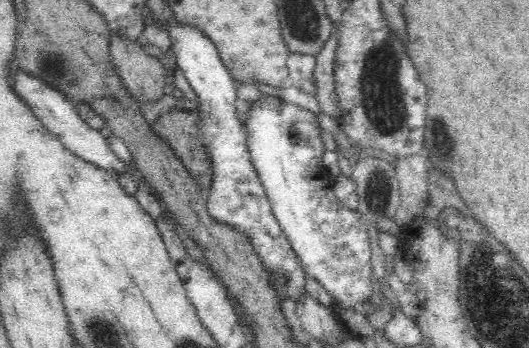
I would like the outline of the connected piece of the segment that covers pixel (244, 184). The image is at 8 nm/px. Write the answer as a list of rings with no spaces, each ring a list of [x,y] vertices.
[[[175,16],[166,23],[165,29],[171,38],[176,64],[199,97],[199,135],[207,152],[211,154],[213,172],[205,207],[215,220],[247,236],[261,264],[270,273],[270,281],[280,303],[283,303],[284,299],[292,299],[299,303],[305,295],[307,275],[295,250],[280,228],[263,184],[253,167],[247,149],[244,123],[237,118],[239,113],[234,105],[237,99],[236,83],[207,34],[193,24],[179,22]]]

